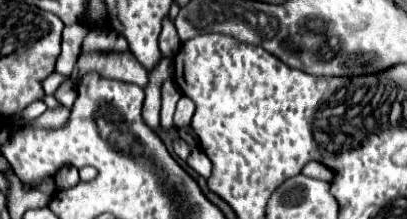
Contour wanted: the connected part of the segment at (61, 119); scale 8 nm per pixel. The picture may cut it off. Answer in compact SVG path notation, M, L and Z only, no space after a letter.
M64 106L47 109L39 118L25 122L25 126L37 126L37 128L61 128L67 124L70 110Z

